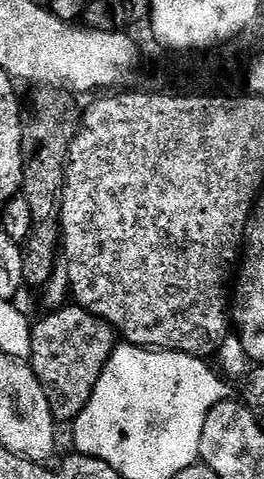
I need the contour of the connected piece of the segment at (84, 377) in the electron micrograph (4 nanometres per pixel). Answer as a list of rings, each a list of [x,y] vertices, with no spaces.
[[[60,306],[49,316],[32,325],[32,372],[38,378],[50,402],[52,416],[57,422],[75,422],[94,394],[94,386],[118,346],[118,333],[94,314],[79,306]]]

